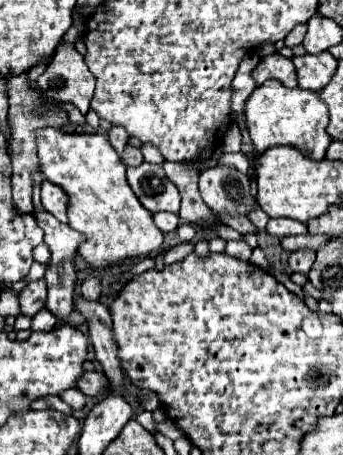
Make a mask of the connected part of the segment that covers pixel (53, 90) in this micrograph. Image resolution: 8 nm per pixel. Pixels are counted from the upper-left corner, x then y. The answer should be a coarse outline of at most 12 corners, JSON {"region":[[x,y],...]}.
{"region":[[59,44],[35,86],[87,114],[95,76]]}

